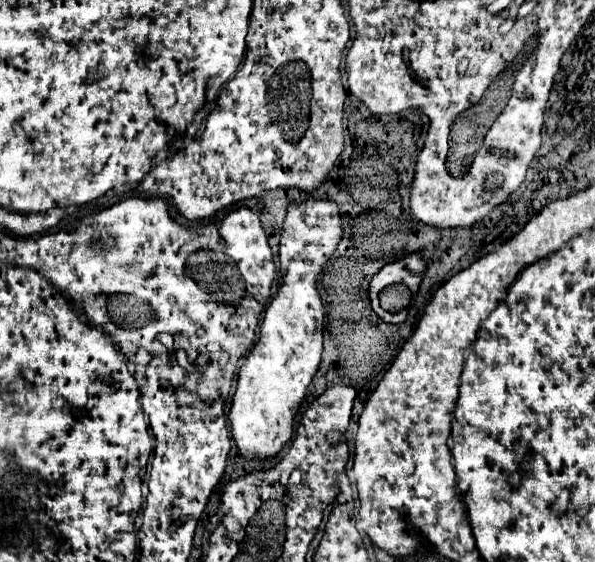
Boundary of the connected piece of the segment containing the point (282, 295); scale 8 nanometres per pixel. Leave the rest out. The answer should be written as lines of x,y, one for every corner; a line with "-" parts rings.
330,201
292,203
286,211
280,239
278,290
266,307
258,343
244,361
230,407
230,427
238,453
244,459
276,455
292,437
294,415
320,365
324,309
316,291
316,277
334,253
342,235
338,207

